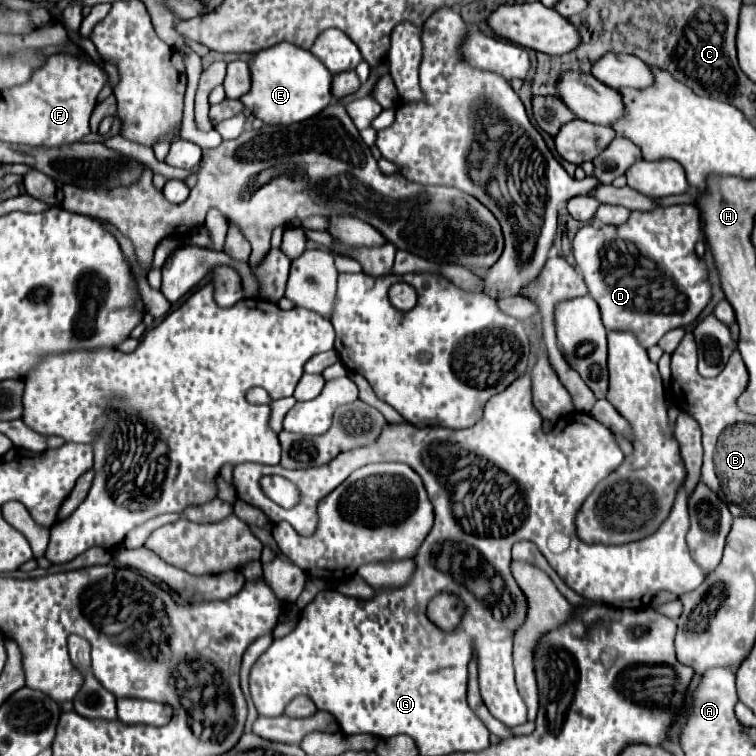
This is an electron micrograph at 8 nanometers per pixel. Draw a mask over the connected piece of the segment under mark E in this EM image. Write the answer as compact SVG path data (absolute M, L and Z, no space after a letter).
M281 42L257 52L249 62L251 90L241 102L251 114L271 126L289 126L321 112L331 102L331 74L309 50Z

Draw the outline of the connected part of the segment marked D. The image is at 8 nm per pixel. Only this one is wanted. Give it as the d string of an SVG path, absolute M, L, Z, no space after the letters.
M677 204L655 208L649 212L631 212L623 226L593 226L585 224L573 240L575 264L583 274L589 296L599 304L601 318L607 330L633 332L643 348L655 346L661 336L673 328L691 324L711 300L707 268L695 254L695 242L701 238L701 222L693 204Z

